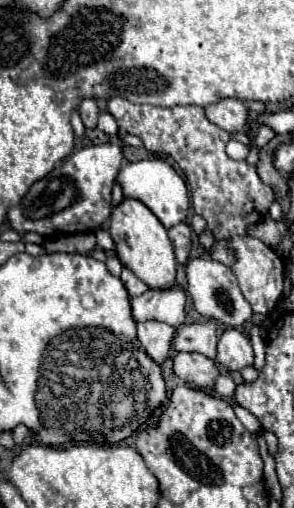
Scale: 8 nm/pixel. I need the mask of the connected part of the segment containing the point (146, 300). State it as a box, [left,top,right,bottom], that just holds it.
[130,284,186,326]

